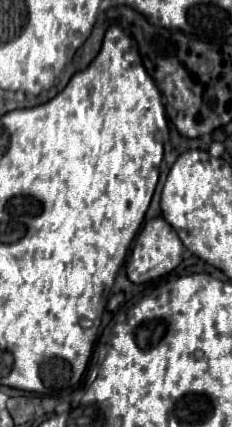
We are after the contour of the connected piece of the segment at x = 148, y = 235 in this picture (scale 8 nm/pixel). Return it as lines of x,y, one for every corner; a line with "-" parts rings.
155,217
145,223
133,245
127,277
136,284
156,281
171,273
181,259
183,243
175,229
163,217

